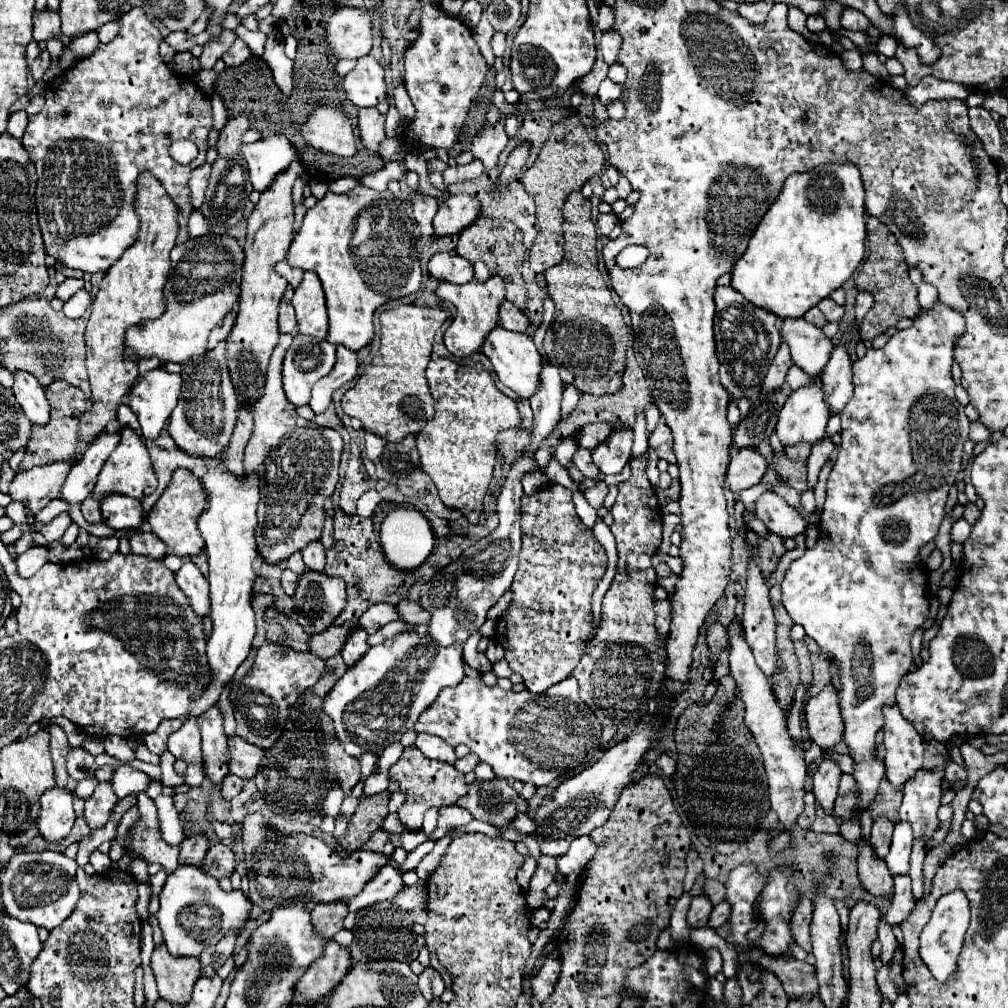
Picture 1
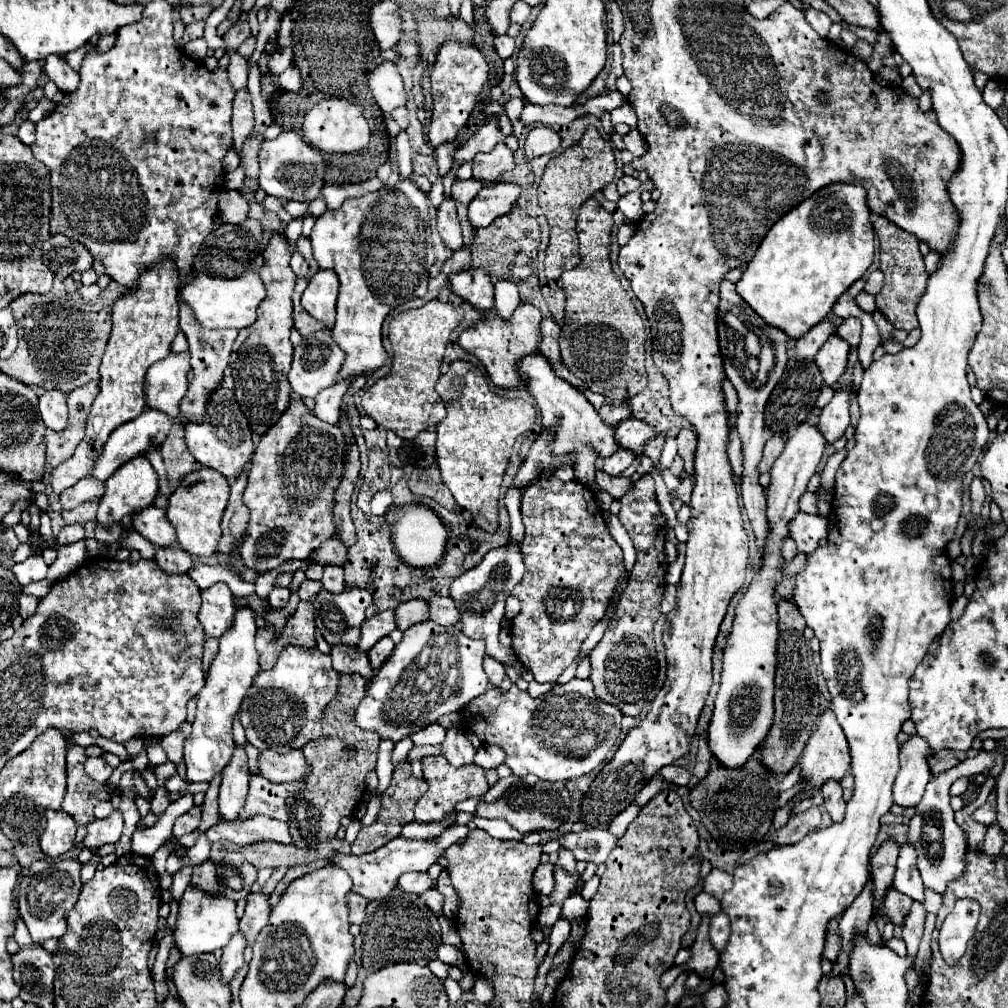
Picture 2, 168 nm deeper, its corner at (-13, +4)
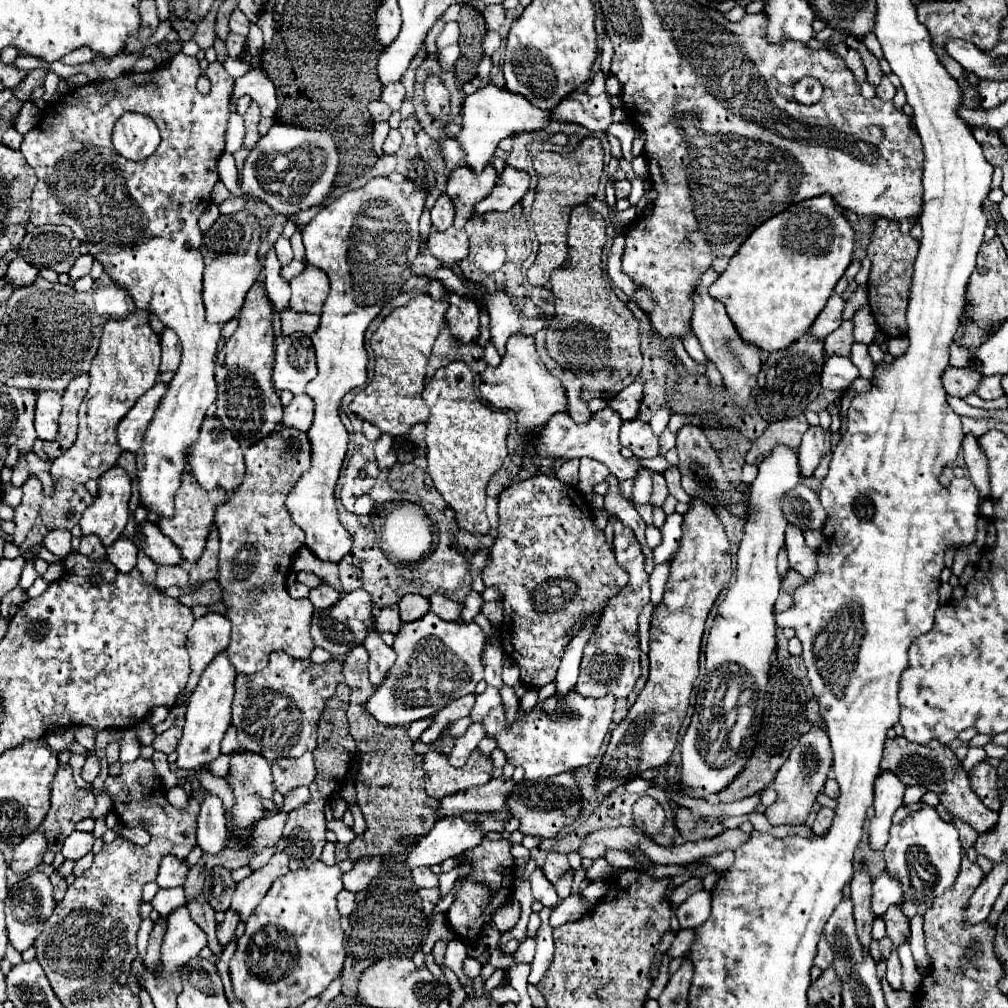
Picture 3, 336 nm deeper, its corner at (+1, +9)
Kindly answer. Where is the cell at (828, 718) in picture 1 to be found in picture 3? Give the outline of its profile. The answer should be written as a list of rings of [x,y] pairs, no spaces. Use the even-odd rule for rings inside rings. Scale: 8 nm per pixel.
[[[812,727],[806,735],[800,737],[798,745],[792,749],[786,763],[780,767],[774,779],[774,789],[778,793],[778,799],[774,805],[766,809],[766,817],[772,827],[778,825],[804,825],[818,793],[824,789],[824,783],[828,779],[828,771],[832,767],[830,761],[830,741],[828,735],[822,733],[822,729]]]

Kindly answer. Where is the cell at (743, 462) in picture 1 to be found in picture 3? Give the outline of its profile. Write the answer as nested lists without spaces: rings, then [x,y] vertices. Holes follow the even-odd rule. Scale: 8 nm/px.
[[[804,415],[772,423],[762,433],[762,437],[758,437],[752,443],[752,449],[746,455],[746,463],[752,463],[752,465],[762,463],[762,457],[766,457],[766,453],[770,453],[770,449],[774,449],[774,445],[786,445],[786,447],[798,451],[800,439],[802,439],[802,435],[806,433],[808,427],[810,425],[808,425]]]

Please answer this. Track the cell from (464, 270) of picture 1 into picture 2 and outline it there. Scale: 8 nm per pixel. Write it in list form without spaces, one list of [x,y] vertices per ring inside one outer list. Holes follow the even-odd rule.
[[[466,268],[448,276],[452,290],[478,310],[488,310],[494,304],[494,286],[486,270]]]

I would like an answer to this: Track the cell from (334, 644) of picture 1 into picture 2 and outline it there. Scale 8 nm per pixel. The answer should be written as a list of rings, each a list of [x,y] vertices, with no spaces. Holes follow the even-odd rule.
[[[392,610],[374,614],[364,622],[364,626],[360,626],[360,646],[356,646],[356,650],[368,652],[380,638],[388,636],[394,628],[396,628],[396,622],[394,622]]]

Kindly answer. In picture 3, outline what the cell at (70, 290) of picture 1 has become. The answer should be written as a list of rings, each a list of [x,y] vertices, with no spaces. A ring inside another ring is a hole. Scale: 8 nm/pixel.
[[[80,255],[80,257],[76,259],[76,263],[74,263],[72,271],[68,273],[68,275],[70,275],[70,279],[72,279],[72,281],[76,281],[76,279],[80,279],[80,277],[88,275],[88,273],[90,273],[92,263],[94,263],[94,257],[92,257],[92,255]]]

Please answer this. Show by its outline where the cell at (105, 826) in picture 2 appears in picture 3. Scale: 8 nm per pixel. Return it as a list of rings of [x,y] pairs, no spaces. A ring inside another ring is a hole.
[[[70,833],[70,837],[66,837],[64,841],[64,847],[62,847],[62,855],[64,859],[70,859],[70,861],[78,861],[82,859],[86,853],[90,853],[94,845],[94,835],[92,833]]]

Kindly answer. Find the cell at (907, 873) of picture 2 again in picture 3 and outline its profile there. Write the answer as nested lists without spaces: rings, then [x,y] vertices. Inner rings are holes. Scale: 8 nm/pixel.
[[[888,873],[874,879],[872,901],[870,901],[874,917],[882,917],[886,913],[886,909],[900,899],[902,899],[902,887],[896,879],[892,879]]]

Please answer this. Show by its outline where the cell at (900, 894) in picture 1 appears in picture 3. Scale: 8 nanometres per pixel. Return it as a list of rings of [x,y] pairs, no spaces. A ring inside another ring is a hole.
[[[894,949],[894,953],[892,953],[890,959],[888,959],[886,981],[890,983],[890,987],[892,987],[894,991],[900,991],[900,989],[902,989],[902,967],[900,967],[900,961],[898,961],[898,953],[896,953],[896,949]]]

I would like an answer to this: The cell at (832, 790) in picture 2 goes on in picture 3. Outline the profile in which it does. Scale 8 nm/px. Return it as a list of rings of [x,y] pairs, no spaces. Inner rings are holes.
[[[822,807],[820,813],[816,815],[816,821],[814,821],[814,825],[812,825],[812,831],[814,831],[816,835],[826,833],[826,829],[830,829],[830,825],[832,825],[832,819],[834,819],[834,811],[828,809],[828,807]]]

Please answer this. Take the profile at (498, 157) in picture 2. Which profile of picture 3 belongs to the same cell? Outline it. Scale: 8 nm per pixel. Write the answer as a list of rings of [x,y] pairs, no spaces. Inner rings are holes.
[[[460,165],[452,171],[446,193],[450,195],[454,209],[456,209],[454,227],[460,229],[466,225],[466,221],[474,213],[474,205],[478,201],[482,201],[482,197],[490,195],[494,183],[496,183],[496,169],[492,165],[488,165],[480,175],[472,173],[464,165]]]

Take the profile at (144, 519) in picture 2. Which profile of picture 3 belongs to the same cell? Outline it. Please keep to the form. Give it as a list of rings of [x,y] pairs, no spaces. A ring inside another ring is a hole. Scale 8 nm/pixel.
[[[146,521],[140,527],[140,541],[142,541],[142,551],[156,563],[156,565],[180,565],[184,559],[174,547],[174,543],[162,535],[158,525]]]

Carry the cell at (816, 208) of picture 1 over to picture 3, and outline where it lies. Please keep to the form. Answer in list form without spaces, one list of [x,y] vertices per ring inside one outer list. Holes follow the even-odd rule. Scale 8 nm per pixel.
[[[814,197],[788,207],[778,217],[772,217],[754,229],[750,241],[746,241],[746,245],[734,253],[726,271],[710,285],[710,295],[716,297],[716,301],[724,303],[726,313],[736,325],[742,341],[748,341],[748,345],[758,345],[758,349],[768,353],[786,349],[804,333],[808,333],[824,309],[828,297],[832,295],[834,285],[850,265],[852,251],[854,231],[842,215],[842,207],[838,207],[832,197]]]

